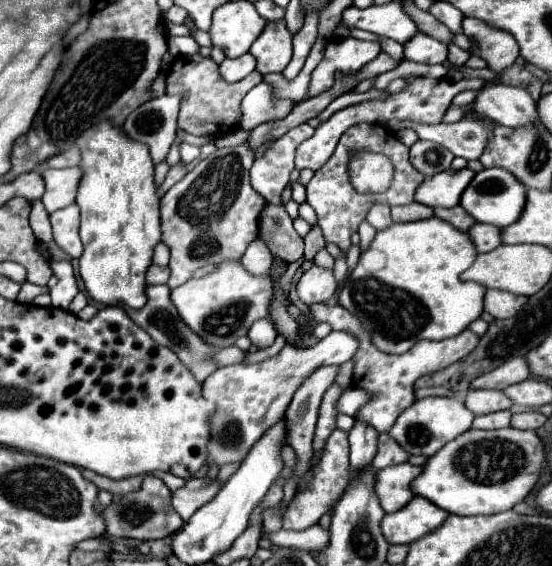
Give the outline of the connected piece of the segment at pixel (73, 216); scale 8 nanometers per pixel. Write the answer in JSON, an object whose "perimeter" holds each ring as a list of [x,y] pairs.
{"perimeter":[[[70,204],[68,208],[62,208],[62,210],[56,210],[50,214],[54,242],[70,258],[78,258],[82,254],[82,242],[78,236],[78,220],[80,220],[80,210],[76,204]]]}

